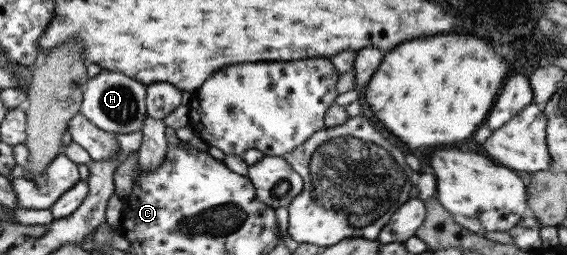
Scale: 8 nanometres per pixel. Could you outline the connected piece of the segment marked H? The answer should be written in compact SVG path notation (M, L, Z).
M102 70L85 83L83 100L79 112L85 115L96 127L115 134L128 134L140 131L147 118L147 85L122 73Z

